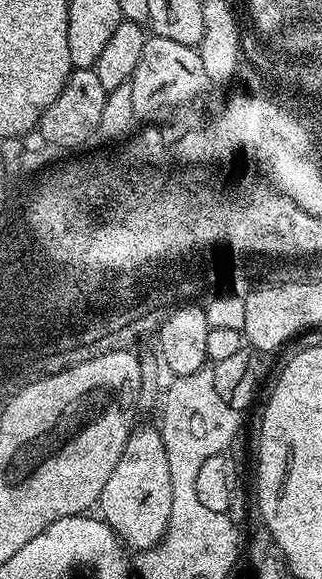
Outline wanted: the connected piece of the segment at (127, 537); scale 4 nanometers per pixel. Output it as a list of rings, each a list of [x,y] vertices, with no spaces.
[[[138,425],[129,433],[123,456],[119,456],[119,464],[115,464],[101,493],[99,514],[130,551],[149,550],[161,541],[171,520],[171,468],[167,468],[167,452],[160,429]]]

